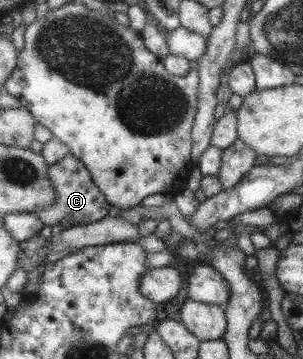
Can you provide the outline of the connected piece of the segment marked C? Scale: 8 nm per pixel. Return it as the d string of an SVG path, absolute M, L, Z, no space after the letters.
M66 155L58 163L49 165L48 180L52 182L52 190L56 194L56 199L47 207L32 209L32 213L38 217L40 222L46 226L60 226L61 229L74 226L76 224L90 223L100 220L112 211L112 206L104 198L104 194L92 182L92 178L87 168L72 155Z

